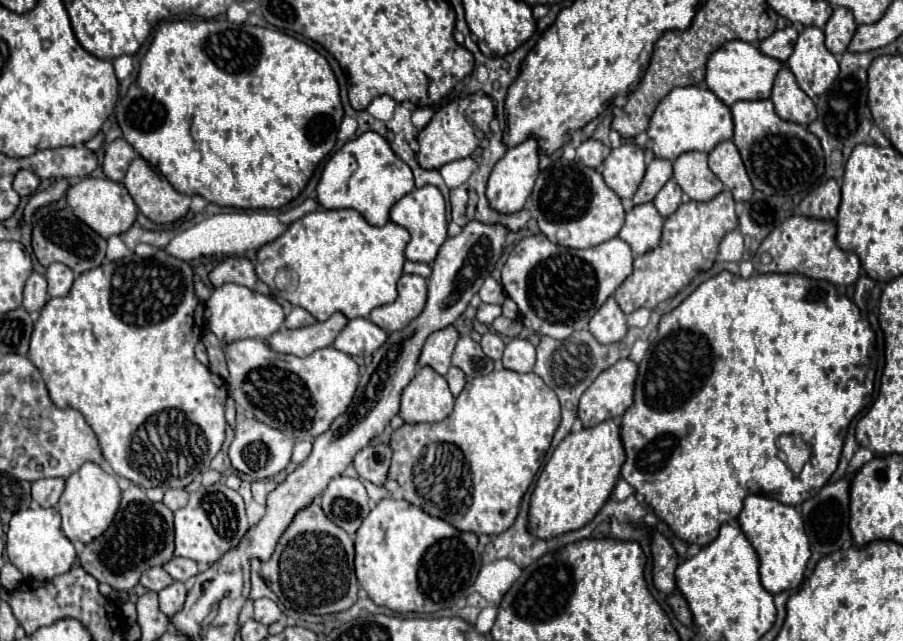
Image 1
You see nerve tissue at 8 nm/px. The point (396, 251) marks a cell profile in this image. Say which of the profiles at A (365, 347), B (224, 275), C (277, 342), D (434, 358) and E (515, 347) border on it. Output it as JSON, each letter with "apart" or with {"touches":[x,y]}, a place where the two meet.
{"A":{"touches":[358,317]},"B":{"touches":[261,279]},"C":{"touches":[331,315]},"D":"apart","E":"apart"}

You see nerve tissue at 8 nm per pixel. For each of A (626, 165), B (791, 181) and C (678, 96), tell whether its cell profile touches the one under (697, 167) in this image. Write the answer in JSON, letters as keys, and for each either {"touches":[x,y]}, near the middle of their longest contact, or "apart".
{"A":"apart","B":"apart","C":{"touches":[690,151]}}

